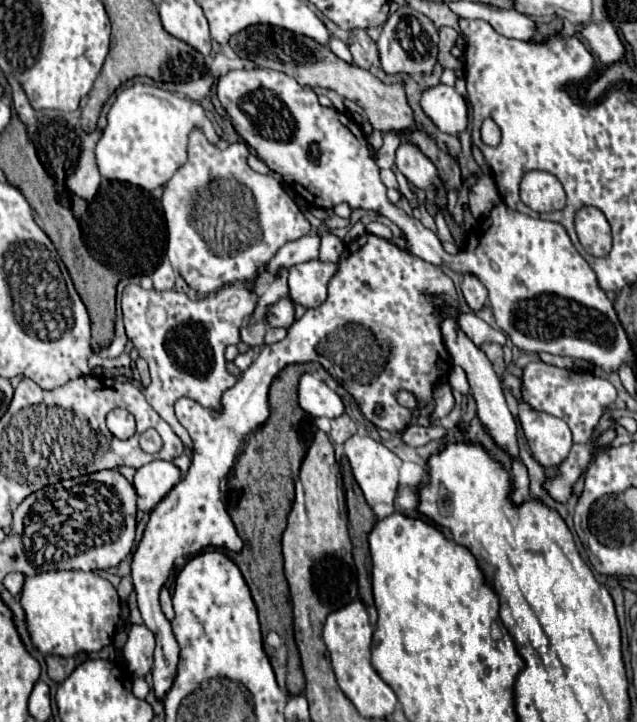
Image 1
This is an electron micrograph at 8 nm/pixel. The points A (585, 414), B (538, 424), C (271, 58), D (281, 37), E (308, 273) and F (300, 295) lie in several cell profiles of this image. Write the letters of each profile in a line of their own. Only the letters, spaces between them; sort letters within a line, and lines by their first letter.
A
B
C D
E F

